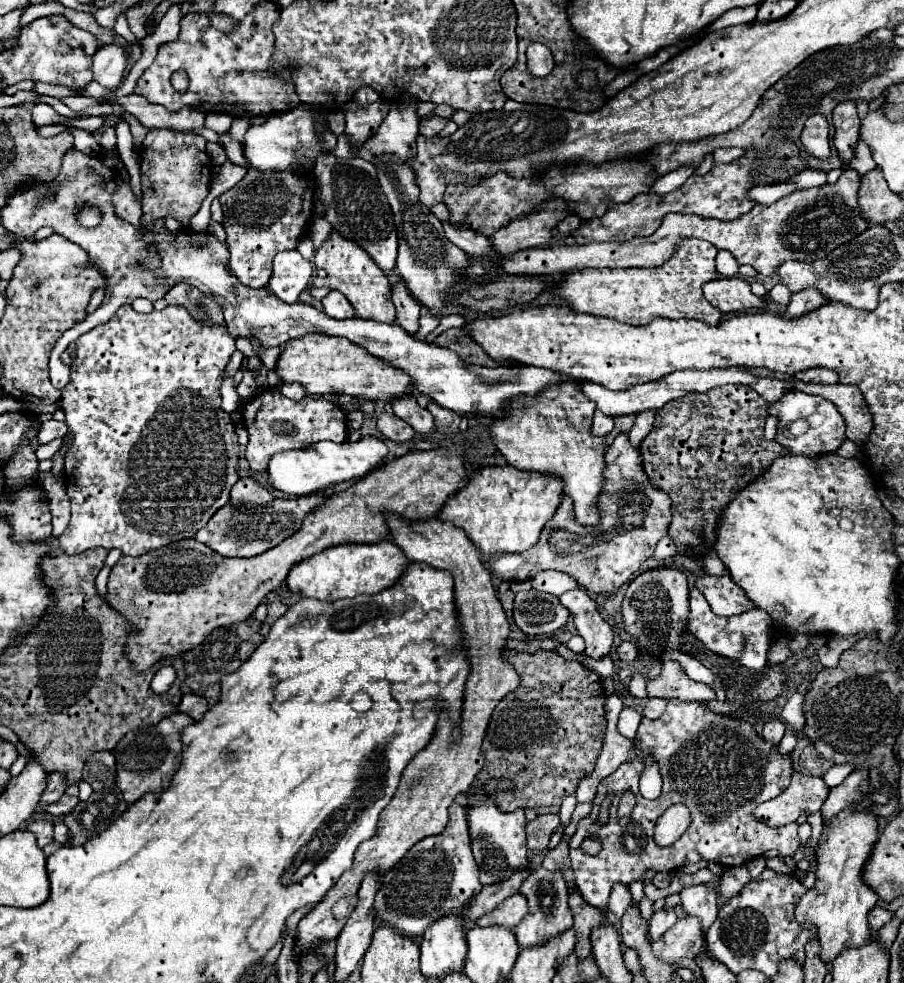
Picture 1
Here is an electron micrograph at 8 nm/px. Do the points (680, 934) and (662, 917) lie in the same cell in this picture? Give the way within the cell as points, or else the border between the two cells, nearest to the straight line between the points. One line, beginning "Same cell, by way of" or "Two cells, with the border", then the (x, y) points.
Two cells, with the border (651, 941), (661, 940), (662, 936), (665, 936), (665, 933), (669, 931), (670, 928), (674, 927), (674, 924), (676, 924), (679, 918)

